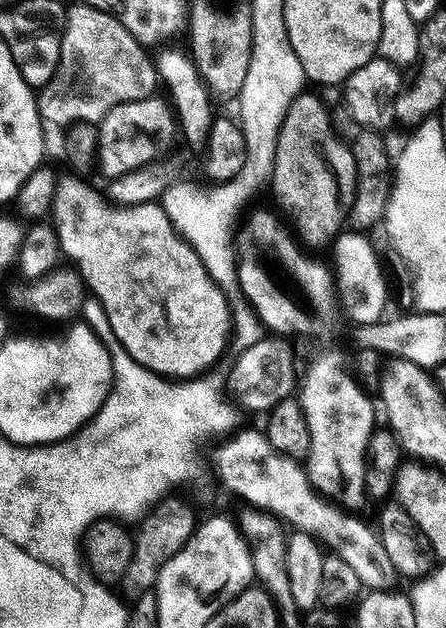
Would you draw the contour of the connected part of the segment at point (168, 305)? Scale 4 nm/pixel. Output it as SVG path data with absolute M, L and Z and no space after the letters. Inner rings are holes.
M60 177L55 183L55 204L53 207L53 215L55 214L53 229L58 237L58 249L63 254L67 253L68 260L76 266L72 267L77 271L82 285L84 287L87 285L95 293L96 300L103 305L102 317L109 320L111 331L117 336L117 340L121 340L125 352L129 352L129 356L133 356L133 360L137 360L137 364L141 364L146 370L152 370L157 374L162 374L164 378L172 380L193 379L210 371L212 369L210 366L222 356L223 349L227 346L227 333L229 336L233 330L233 310L232 307L227 307L227 298L223 295L222 288L214 282L213 274L206 270L205 264L199 259L198 252L194 247L175 230L174 224L170 222L169 216L158 201L137 203L135 206L120 205L118 209L111 210L107 214L102 200L81 179Z

